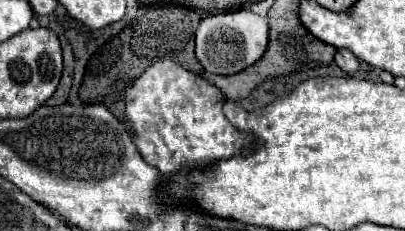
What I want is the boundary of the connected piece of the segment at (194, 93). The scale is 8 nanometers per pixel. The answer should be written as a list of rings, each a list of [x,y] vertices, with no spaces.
[[[154,62],[124,90],[124,94],[124,114],[132,128],[132,142],[142,158],[162,174],[172,174],[180,170],[180,166],[208,166],[220,158],[240,154],[242,146],[250,142],[248,136],[242,136],[224,118],[224,94],[202,76],[184,70],[176,62]]]

